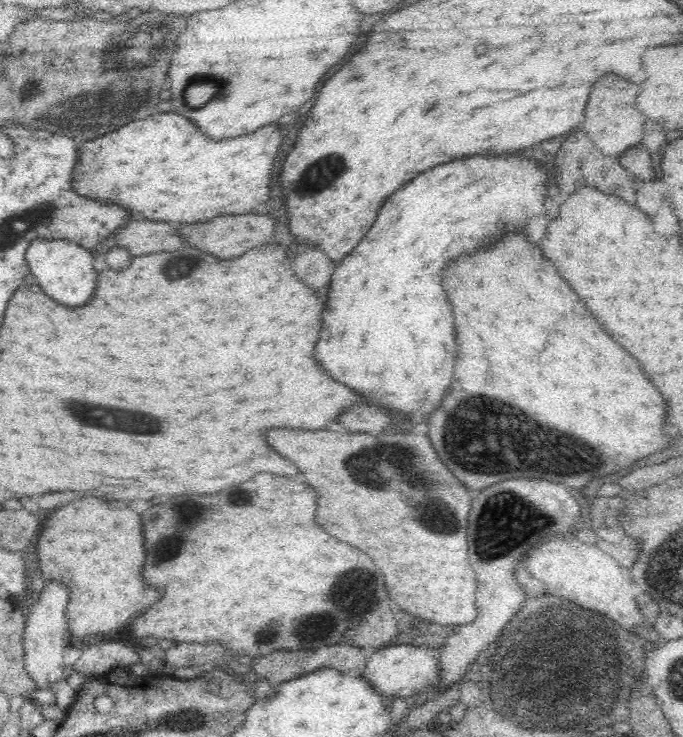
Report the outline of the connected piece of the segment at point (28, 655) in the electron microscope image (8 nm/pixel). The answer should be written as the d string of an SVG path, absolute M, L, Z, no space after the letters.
M60 580L44 582L42 594L36 601L26 601L27 611L24 630L25 668L32 681L40 689L48 689L53 682L58 682L64 676L63 654L68 635L68 620L66 608L69 604L70 590L66 583Z

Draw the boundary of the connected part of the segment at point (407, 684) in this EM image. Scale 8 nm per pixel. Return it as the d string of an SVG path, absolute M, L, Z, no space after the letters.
M412 640L400 645L382 646L367 660L362 670L362 677L372 682L382 697L396 696L396 698L400 697L405 700L426 690L433 691L436 684L440 682L441 669L438 656L439 652L433 647L424 648Z

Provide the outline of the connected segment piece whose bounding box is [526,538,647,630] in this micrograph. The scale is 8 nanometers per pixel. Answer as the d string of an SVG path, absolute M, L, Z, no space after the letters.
M552 538L550 542L530 552L530 556L526 558L526 566L534 574L534 578L544 580L546 594L562 594L584 608L590 608L612 618L614 622L618 622L628 630L646 623L647 617L642 615L632 592L630 570L618 566L614 558L610 558L596 546L588 546L577 539Z

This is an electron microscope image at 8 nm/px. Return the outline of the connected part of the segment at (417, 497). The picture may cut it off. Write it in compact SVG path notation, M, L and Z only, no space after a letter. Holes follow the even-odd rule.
M270 430L268 432L268 442L270 446L282 454L284 458L292 460L302 474L306 476L306 482L310 486L316 486L316 492L320 494L318 500L318 524L332 536L336 536L338 540L356 546L360 550L364 550L366 554L370 554L370 558L376 562L376 566L382 570L382 574L386 574L386 586L390 592L390 598L396 600L398 606L402 606L401 610L405 611L412 619L413 617L426 618L434 624L434 626L458 626L466 623L474 622L474 618L478 616L478 607L476 607L476 574L474 570L470 570L470 562L468 562L468 514L472 510L472 500L474 500L474 492L466 489L466 485L458 482L458 478L448 470L448 466L442 464L440 456L436 454L430 438L426 434L336 434L330 430L318 430L318 432L310 432L310 430ZM442 520L456 520L458 522L458 532L452 532L452 526L442 524Z

